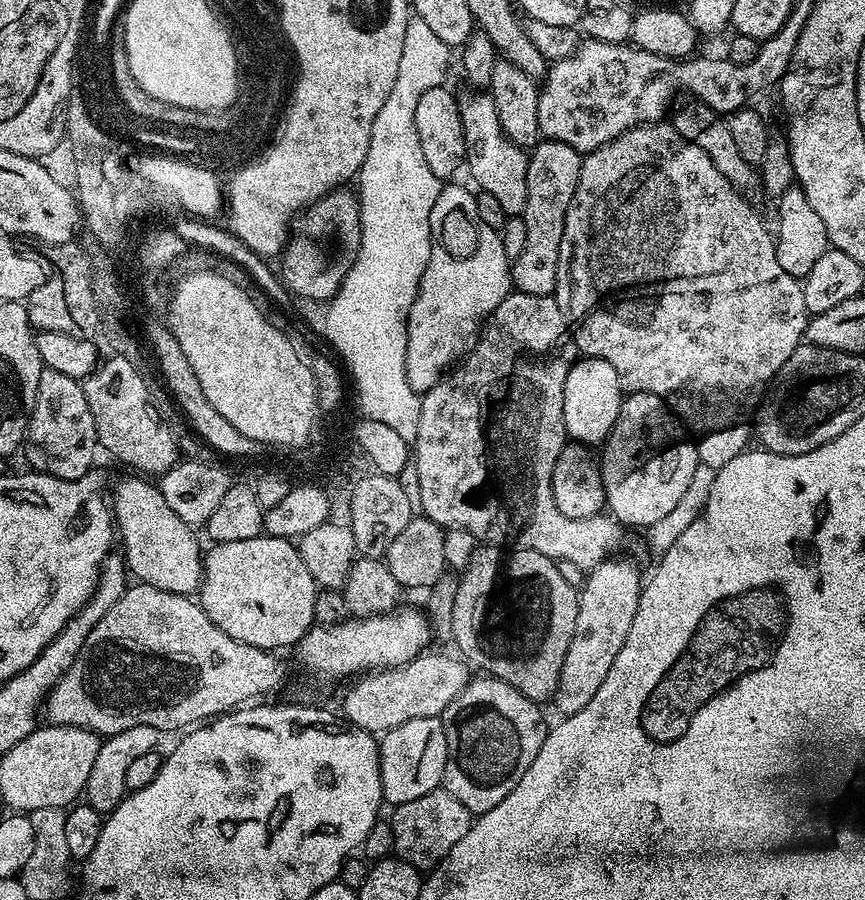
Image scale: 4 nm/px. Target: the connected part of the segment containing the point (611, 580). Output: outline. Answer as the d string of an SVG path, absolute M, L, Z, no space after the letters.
M620 558L601 560L600 565L591 569L579 589L578 622L574 622L574 638L570 638L570 650L562 662L558 686L554 693L556 708L561 717L573 716L594 698L598 686L602 686L630 626L634 614L638 614L638 602L642 587L642 575L636 568L623 564Z

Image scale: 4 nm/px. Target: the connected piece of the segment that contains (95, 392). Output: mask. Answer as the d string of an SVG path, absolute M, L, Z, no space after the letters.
M110 357L97 363L96 369L82 381L86 406L94 414L96 438L103 451L105 448L137 473L163 474L178 463L176 440L169 425L150 406L150 384L144 381L142 372L125 358Z

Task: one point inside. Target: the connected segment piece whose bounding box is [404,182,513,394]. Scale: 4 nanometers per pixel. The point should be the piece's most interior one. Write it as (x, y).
(468, 275)

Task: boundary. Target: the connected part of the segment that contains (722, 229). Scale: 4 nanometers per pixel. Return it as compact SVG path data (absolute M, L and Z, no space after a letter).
M671 123L641 124L583 157L578 186L566 210L562 246L558 254L558 278L554 295L577 349L584 356L610 362L610 366L614 366L614 371L618 373L621 389L625 393L645 392L662 398L695 444L697 461L715 469L726 466L726 462L738 458L738 454L749 447L748 435L751 437L754 432L754 413L766 389L782 370L786 358L790 358L790 354L794 354L794 350L805 339L810 319L803 283L778 266L773 233L769 225L767 228L760 221L759 214L752 209L750 201L744 200L744 196L741 189L722 178L721 171L714 166L714 162L710 162L706 150L686 142L686 138L674 131Z

